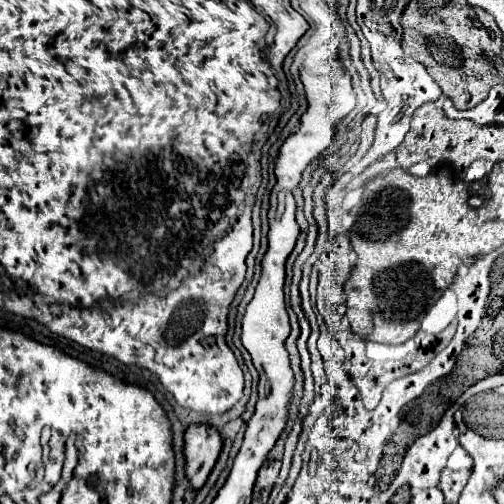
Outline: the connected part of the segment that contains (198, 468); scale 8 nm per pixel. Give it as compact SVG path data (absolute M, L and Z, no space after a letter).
M189 426L185 432L185 472L193 490L203 488L221 452L221 436L211 426Z

